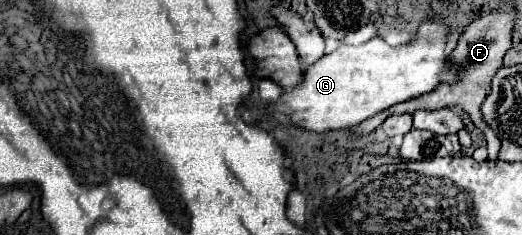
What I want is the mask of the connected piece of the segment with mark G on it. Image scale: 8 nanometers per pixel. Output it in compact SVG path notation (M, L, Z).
M427 20L417 28L411 42L393 50L383 38L373 38L361 46L341 46L309 66L305 80L293 90L283 92L269 112L289 114L295 124L313 132L339 130L357 126L395 104L429 94L439 84L457 84L465 68L453 66L445 56L449 36L447 24Z

